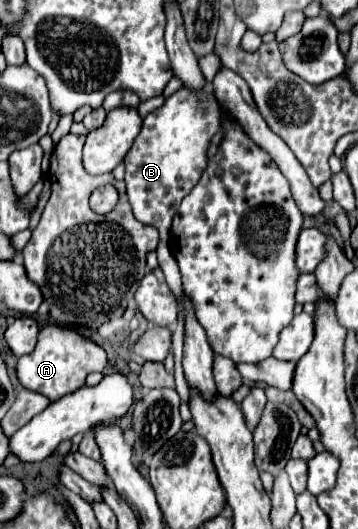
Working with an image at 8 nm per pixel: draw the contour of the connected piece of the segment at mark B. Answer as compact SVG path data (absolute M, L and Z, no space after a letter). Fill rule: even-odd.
M180 88L174 92L166 102L150 112L142 120L142 130L136 136L130 152L124 158L126 166L126 194L132 206L132 212L136 220L150 224L158 228L160 232L160 244L158 244L158 262L160 270L166 276L166 282L170 290L174 292L178 300L178 318L173 327L172 350L174 353L175 367L174 377L176 391L182 403L189 405L189 390L182 367L183 345L184 345L184 290L180 282L180 270L178 264L168 248L168 238L170 238L170 224L172 216L176 214L182 198L194 188L194 184L200 180L200 174L206 168L206 148L210 144L210 138L220 130L220 108L216 100L208 94L194 94L186 88ZM196 98L202 98L202 110L196 104Z

